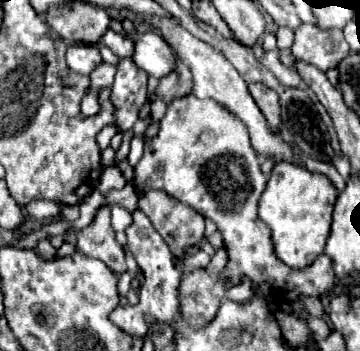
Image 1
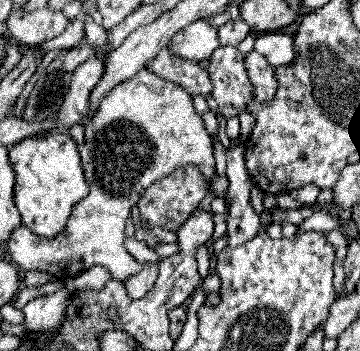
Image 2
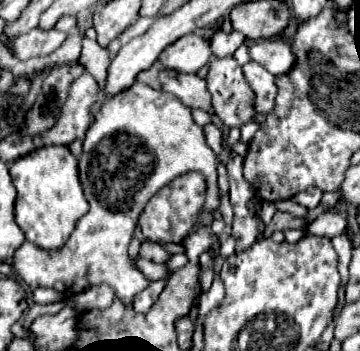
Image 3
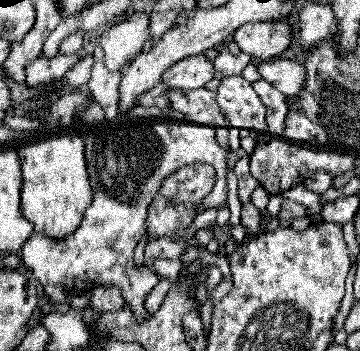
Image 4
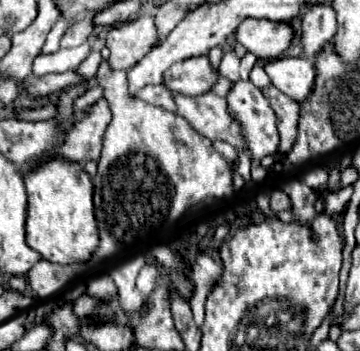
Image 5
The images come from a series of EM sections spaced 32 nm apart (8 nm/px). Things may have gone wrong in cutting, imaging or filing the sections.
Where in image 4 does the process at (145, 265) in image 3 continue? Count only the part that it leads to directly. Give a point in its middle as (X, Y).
(162, 267)

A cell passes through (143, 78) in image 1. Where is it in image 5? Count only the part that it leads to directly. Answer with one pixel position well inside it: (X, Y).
(260, 130)

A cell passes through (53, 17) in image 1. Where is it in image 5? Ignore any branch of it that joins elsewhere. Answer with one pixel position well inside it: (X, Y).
(268, 40)

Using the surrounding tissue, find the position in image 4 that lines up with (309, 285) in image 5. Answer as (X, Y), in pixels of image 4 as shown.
(316, 288)

